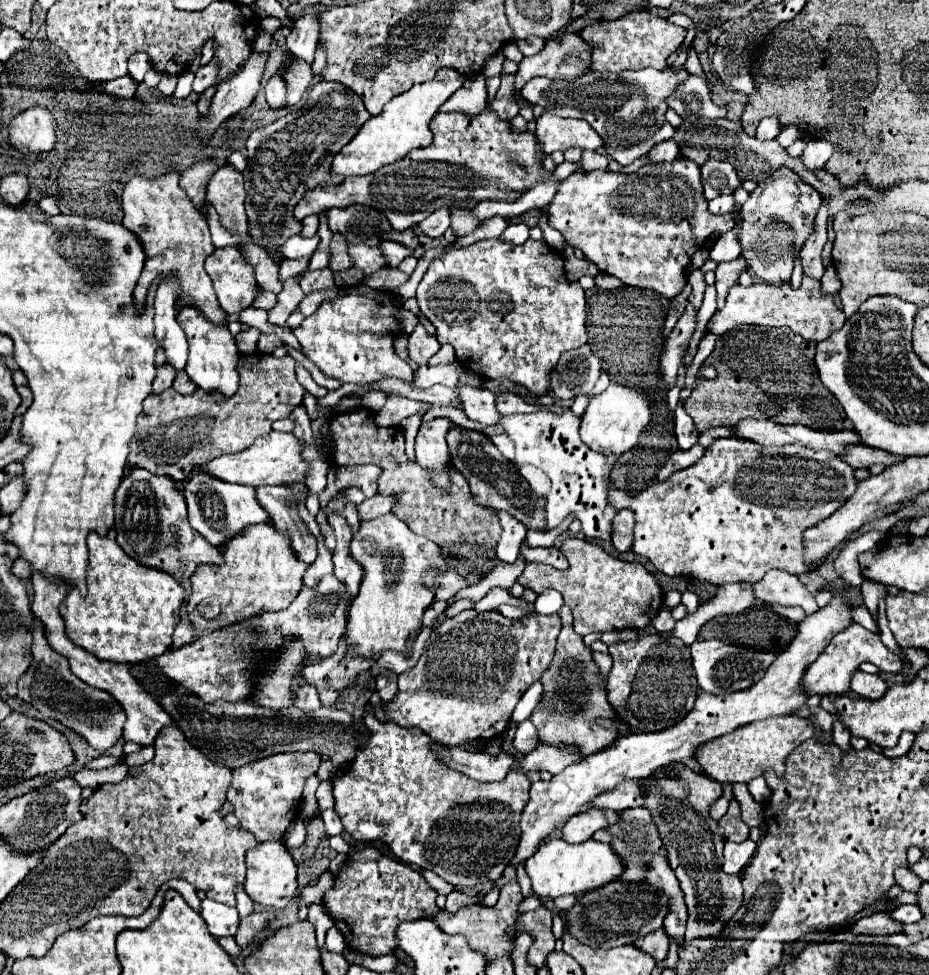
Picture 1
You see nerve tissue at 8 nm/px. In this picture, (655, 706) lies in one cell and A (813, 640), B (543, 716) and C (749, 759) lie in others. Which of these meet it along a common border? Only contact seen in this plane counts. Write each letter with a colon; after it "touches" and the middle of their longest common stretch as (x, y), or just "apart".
A: touches (674, 723)
B: touches (607, 699)
C: apart

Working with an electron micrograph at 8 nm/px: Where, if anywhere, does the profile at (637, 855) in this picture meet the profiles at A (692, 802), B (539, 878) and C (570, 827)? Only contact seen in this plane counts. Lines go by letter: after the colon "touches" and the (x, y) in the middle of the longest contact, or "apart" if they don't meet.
A: touches (657, 829)
B: touches (619, 857)
C: touches (615, 823)

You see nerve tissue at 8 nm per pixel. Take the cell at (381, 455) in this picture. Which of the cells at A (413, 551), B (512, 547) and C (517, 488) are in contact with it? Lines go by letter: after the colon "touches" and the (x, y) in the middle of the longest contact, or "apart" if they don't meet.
A: touches (413, 531)
B: touches (500, 528)
C: touches (470, 489)

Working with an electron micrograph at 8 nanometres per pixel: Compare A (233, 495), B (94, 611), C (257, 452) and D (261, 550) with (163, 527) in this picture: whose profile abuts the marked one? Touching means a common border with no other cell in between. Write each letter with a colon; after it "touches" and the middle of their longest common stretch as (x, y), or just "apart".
A: touches (192, 527)
B: touches (145, 566)
C: touches (176, 487)
D: touches (209, 564)

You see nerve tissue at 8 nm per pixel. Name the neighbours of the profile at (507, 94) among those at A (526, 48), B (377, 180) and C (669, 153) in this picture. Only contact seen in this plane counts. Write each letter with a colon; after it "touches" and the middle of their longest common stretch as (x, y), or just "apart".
A: apart
B: touches (496, 115)
C: apart

